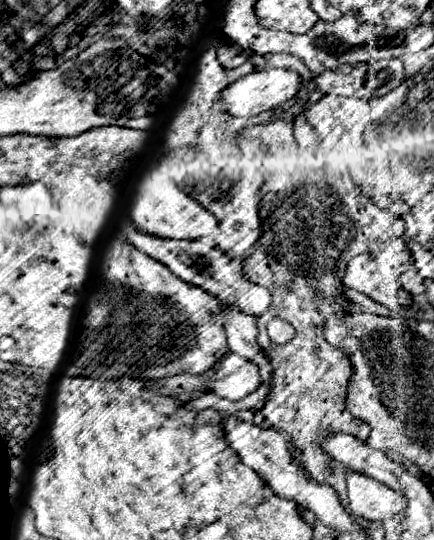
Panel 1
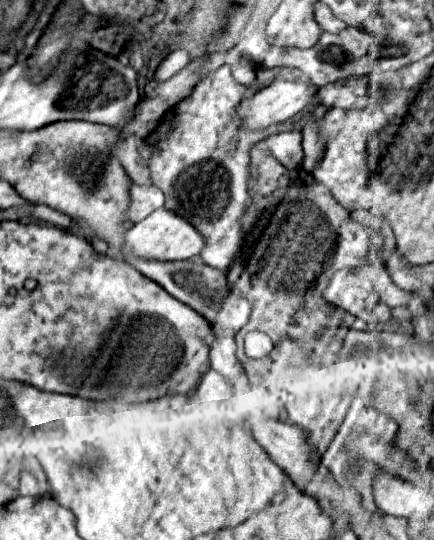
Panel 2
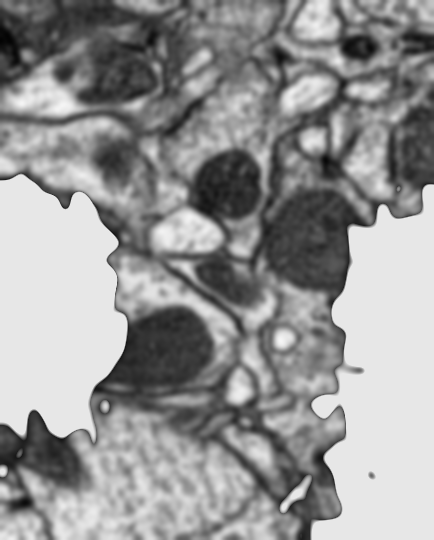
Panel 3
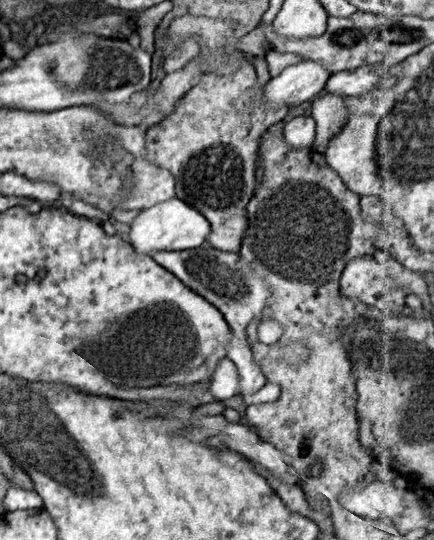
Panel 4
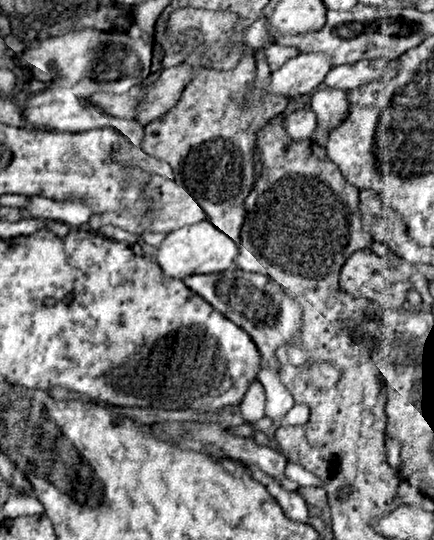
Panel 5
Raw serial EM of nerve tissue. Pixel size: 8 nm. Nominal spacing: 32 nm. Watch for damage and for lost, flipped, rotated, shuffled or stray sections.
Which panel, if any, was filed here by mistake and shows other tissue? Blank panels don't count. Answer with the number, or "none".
none

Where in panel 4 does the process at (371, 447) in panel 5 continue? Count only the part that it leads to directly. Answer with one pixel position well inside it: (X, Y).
(303, 227)

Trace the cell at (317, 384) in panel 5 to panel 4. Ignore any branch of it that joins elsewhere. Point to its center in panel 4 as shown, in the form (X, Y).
(295, 353)

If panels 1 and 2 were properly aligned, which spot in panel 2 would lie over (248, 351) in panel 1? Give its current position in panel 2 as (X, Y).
(225, 364)

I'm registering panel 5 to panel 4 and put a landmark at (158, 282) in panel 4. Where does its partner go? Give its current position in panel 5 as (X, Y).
(186, 304)

